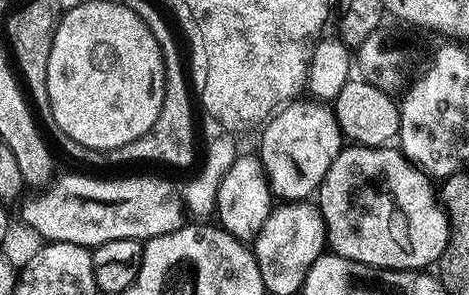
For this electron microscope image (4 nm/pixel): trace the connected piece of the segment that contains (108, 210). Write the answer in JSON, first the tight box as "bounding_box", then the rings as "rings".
{"bounding_box":[19,174,187,249],"rings":[[[58,174],[48,186],[38,191],[41,191],[38,195],[20,200],[19,219],[41,235],[42,240],[50,243],[74,243],[92,249],[107,241],[120,239],[148,241],[179,229],[187,219],[178,188],[153,175],[133,175],[130,179],[92,179],[89,175]]]}

